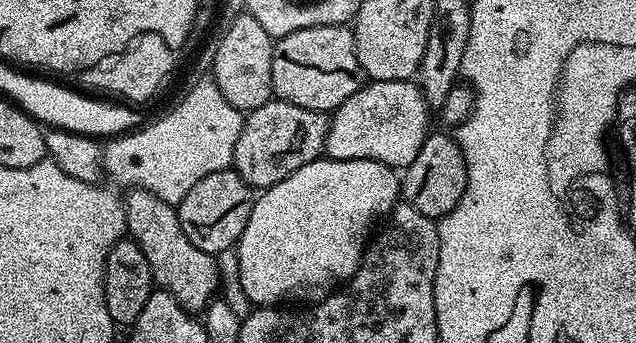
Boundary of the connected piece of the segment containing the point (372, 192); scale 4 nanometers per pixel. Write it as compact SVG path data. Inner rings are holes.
M318 158L310 162L307 166L295 170L295 174L283 178L283 182L264 189L254 199L251 218L247 218L247 226L243 230L240 240L235 245L235 253L237 252L237 276L241 279L241 288L245 291L246 298L250 300L250 305L277 306L282 302L289 302L285 300L301 300L297 302L324 300L334 286L348 281L349 277L355 274L355 270L361 265L361 256L365 253L366 243L370 239L375 225L378 223L377 216L381 216L380 218L388 217L389 213L393 210L394 204L398 203L398 200L398 173L385 164L380 164L374 160L330 160L328 158Z

